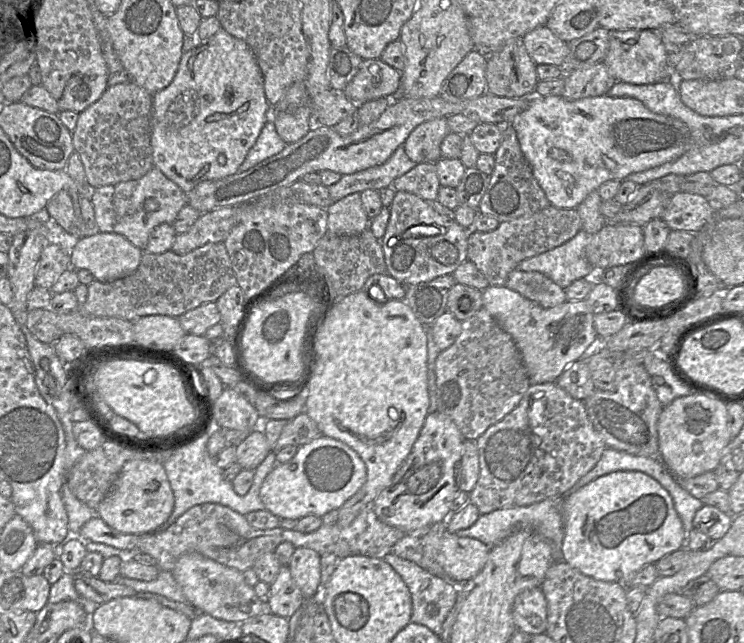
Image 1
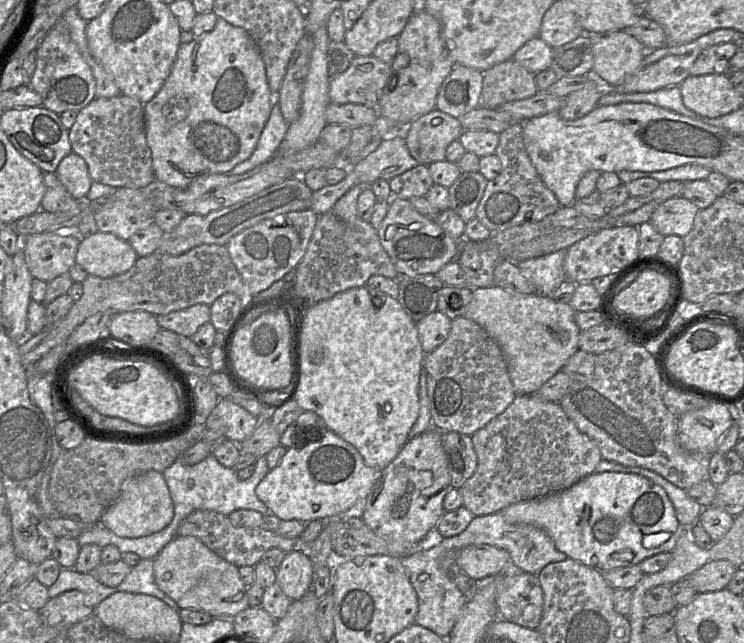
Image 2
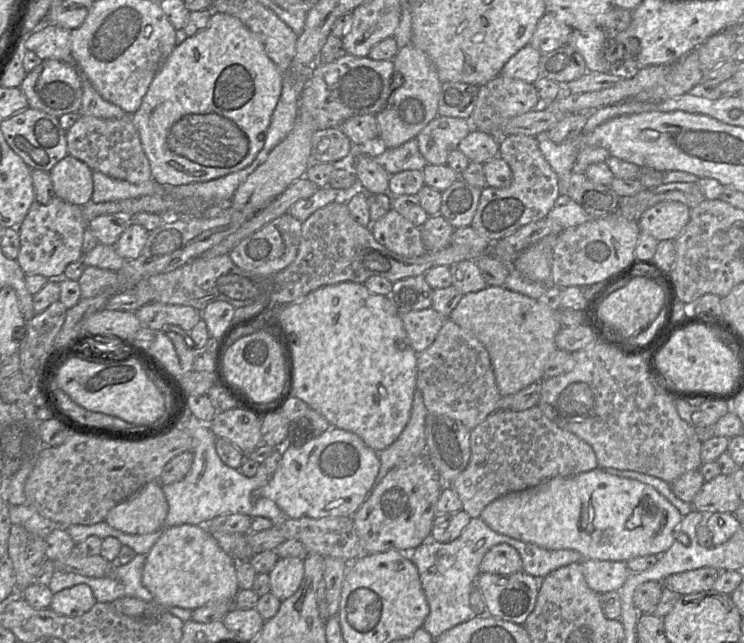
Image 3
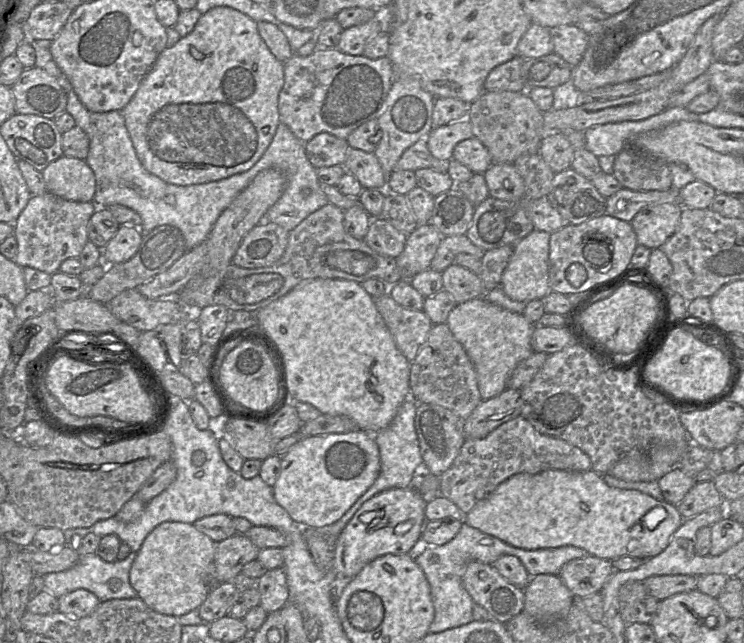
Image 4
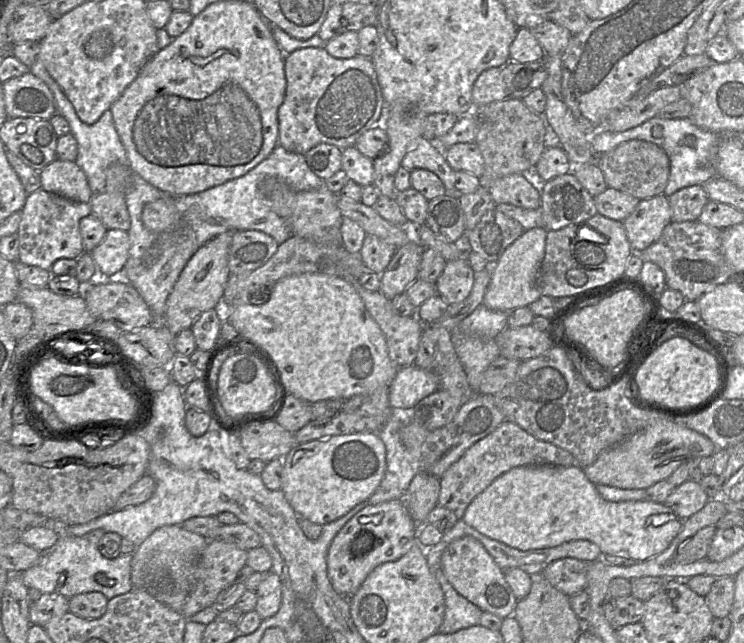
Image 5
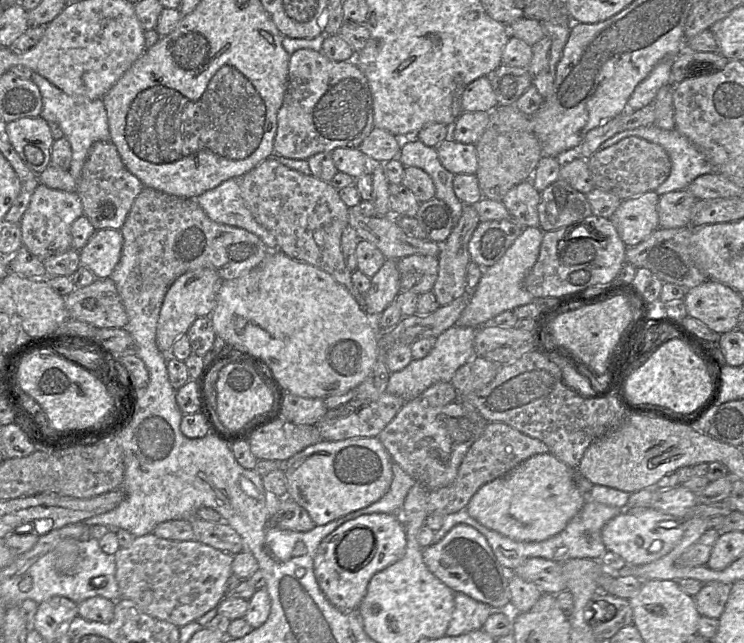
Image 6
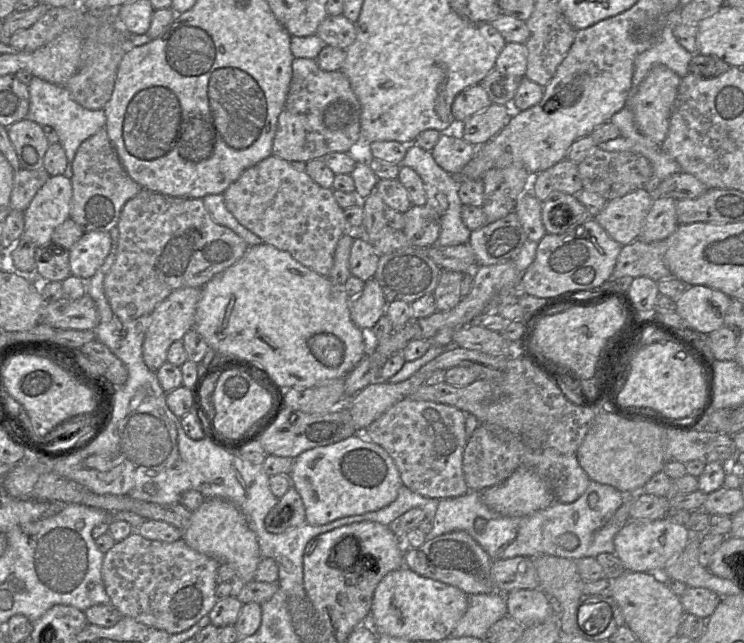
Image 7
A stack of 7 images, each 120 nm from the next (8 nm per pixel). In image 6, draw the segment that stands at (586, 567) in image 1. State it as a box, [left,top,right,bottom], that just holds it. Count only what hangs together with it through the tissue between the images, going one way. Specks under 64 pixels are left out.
[466,453,685,565]

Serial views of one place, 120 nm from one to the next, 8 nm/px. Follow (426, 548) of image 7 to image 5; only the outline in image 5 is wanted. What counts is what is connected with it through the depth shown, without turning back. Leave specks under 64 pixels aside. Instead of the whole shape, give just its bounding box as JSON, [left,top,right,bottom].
[441,536,518,619]

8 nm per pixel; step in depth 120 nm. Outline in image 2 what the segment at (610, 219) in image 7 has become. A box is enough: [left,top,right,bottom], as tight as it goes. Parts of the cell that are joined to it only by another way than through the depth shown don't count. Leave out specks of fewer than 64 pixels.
[650,196,699,238]

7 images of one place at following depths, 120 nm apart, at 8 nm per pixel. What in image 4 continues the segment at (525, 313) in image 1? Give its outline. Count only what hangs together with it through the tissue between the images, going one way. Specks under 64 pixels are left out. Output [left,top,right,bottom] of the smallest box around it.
[446,294,535,400]

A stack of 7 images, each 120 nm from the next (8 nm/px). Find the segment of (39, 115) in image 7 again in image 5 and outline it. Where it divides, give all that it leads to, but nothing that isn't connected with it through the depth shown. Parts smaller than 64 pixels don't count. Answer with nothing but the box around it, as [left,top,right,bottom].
[29,59,129,193]

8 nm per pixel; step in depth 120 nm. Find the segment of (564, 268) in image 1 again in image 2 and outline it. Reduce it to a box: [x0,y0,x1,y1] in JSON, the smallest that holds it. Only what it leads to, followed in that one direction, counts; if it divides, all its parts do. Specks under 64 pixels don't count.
[517,249,567,296]

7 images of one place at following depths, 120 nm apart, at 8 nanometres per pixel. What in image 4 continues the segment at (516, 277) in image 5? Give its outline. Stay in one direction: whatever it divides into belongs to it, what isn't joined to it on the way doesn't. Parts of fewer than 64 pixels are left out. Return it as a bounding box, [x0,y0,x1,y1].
[500,229,551,303]

